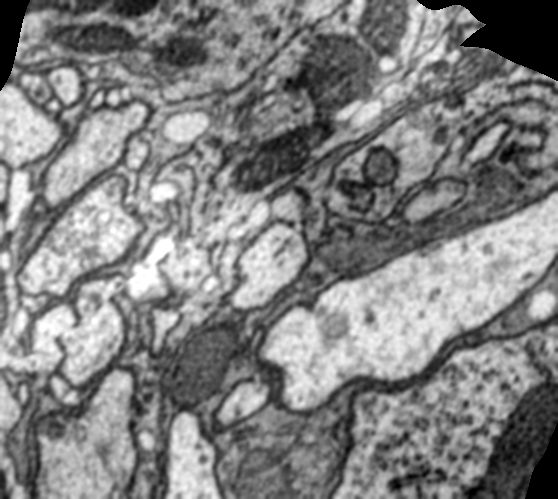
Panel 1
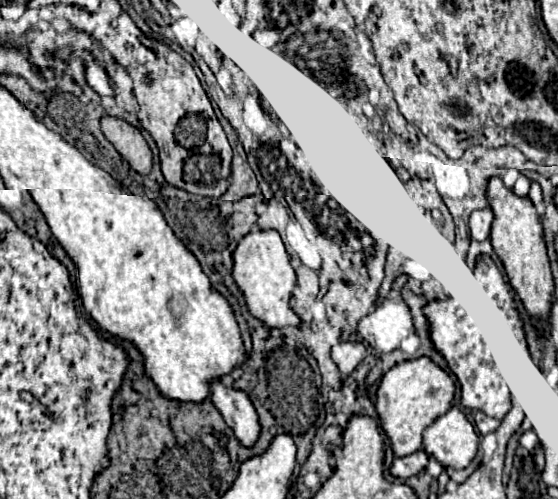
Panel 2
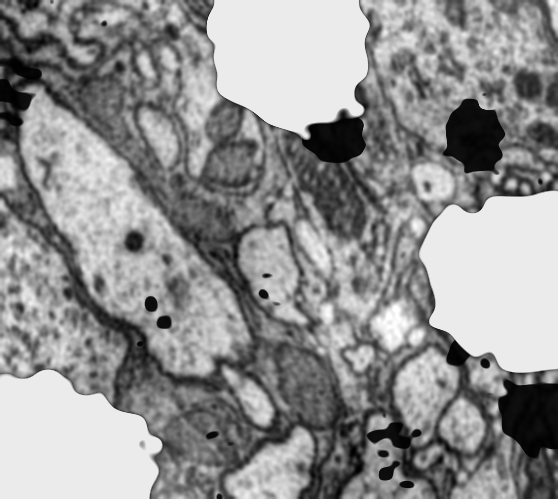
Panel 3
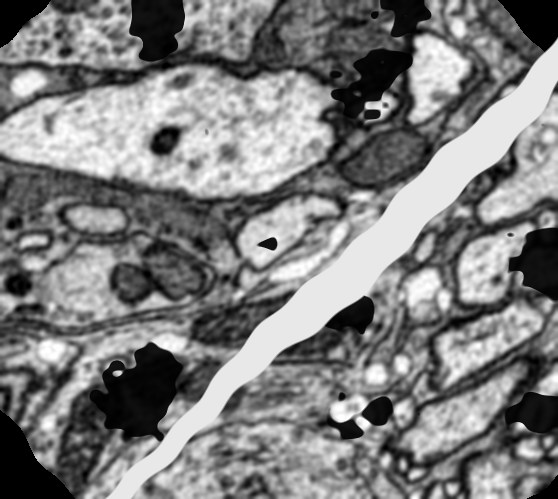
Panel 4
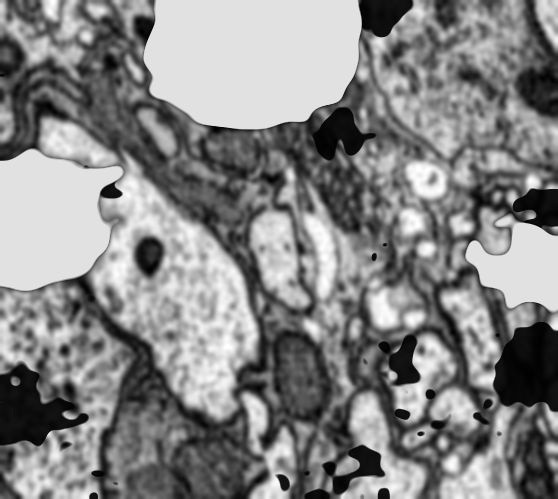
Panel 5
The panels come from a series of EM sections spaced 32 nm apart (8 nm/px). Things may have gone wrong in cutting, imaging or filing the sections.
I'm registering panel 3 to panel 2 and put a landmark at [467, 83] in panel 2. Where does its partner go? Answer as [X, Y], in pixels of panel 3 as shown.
[473, 89]

